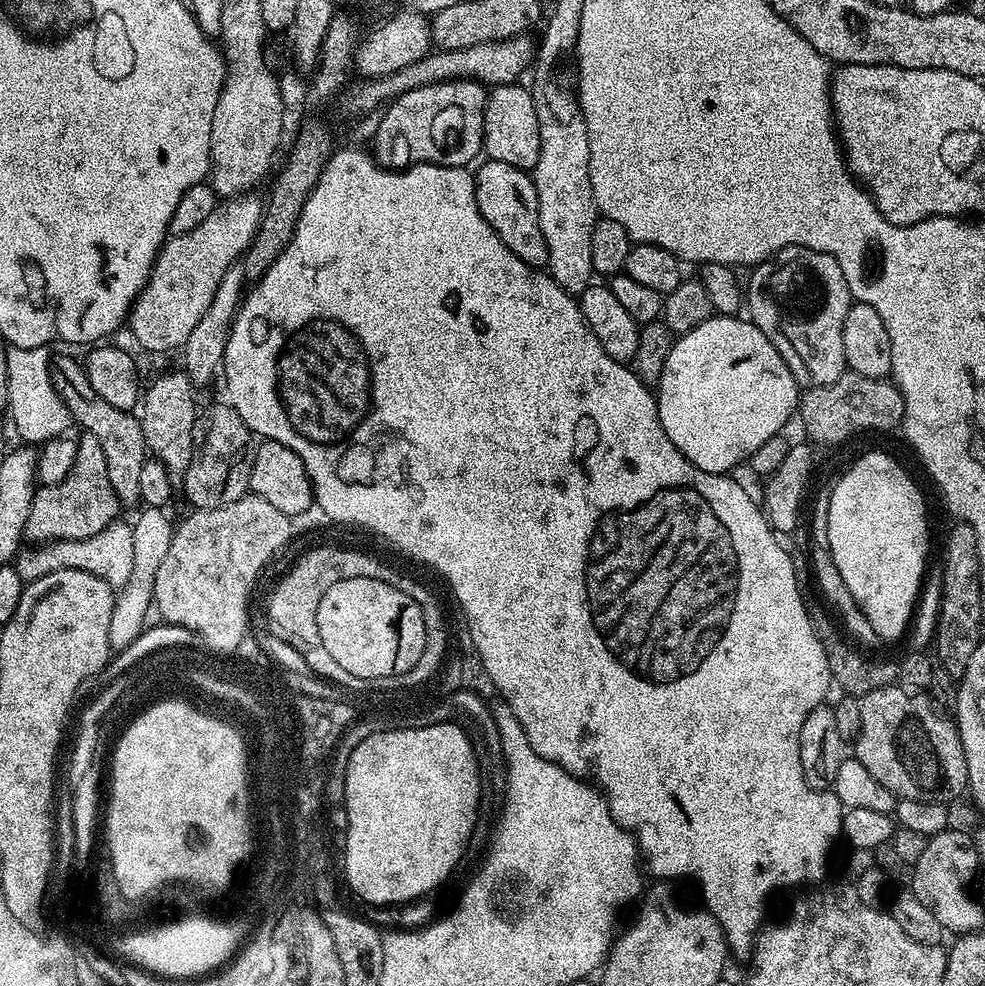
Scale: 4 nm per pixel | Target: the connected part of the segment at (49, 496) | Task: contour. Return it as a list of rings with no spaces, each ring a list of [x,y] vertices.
[[[84,432],[76,440],[76,457],[72,474],[57,484],[37,487],[30,514],[26,518],[24,535],[32,542],[54,540],[85,540],[98,530],[110,526],[121,515],[122,505],[114,490],[108,487],[106,458],[102,458],[102,442],[94,434]]]

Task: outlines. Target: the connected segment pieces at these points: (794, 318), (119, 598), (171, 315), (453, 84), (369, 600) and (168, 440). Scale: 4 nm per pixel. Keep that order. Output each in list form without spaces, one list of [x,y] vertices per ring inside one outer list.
[[[790,244],[775,256],[770,256],[751,269],[752,277],[749,278],[748,284],[746,280],[746,316],[752,321],[754,326],[758,326],[758,330],[762,330],[762,334],[766,334],[766,338],[770,338],[770,342],[778,350],[778,354],[782,354],[782,358],[786,362],[786,366],[790,366],[790,374],[794,374],[797,385],[801,389],[817,388],[818,386],[826,386],[830,382],[834,382],[846,370],[846,350],[842,350],[842,326],[846,322],[846,314],[852,307],[854,301],[850,293],[848,293],[848,283],[846,282],[846,274],[842,274],[842,266],[838,266],[838,262],[830,254],[819,252],[818,250],[810,250],[803,248],[797,244]]]
[[[145,507],[144,512],[135,513],[136,520],[131,521],[132,537],[134,538],[134,570],[130,578],[115,593],[116,605],[114,614],[110,614],[110,646],[113,650],[121,650],[139,638],[141,632],[149,623],[148,608],[153,607],[152,587],[158,566],[162,566],[162,558],[170,554],[172,545],[172,533],[174,531],[174,520],[162,508]]]
[[[256,194],[234,196],[217,203],[214,214],[210,214],[210,218],[206,218],[198,230],[190,230],[190,234],[169,235],[165,239],[160,255],[152,263],[148,281],[132,302],[132,311],[128,313],[126,321],[127,327],[132,327],[133,338],[146,351],[172,352],[175,348],[176,351],[183,349],[186,338],[190,338],[190,330],[194,330],[202,314],[206,314],[206,306],[210,306],[214,290],[218,290],[218,282],[222,282],[222,274],[226,274],[229,266],[237,263],[251,245],[263,212],[261,197],[256,197]]]
[[[443,80],[437,84],[430,86],[418,86],[414,90],[410,90],[406,94],[396,97],[383,109],[384,117],[380,120],[380,125],[376,128],[376,137],[371,137],[370,148],[374,153],[374,159],[381,168],[391,168],[393,170],[403,170],[411,168],[414,164],[441,164],[442,166],[454,166],[455,168],[461,166],[471,165],[471,160],[481,155],[484,147],[484,107],[488,105],[488,92],[485,85],[481,84],[479,80]]]
[[[376,580],[336,584],[324,596],[324,604],[320,604],[320,632],[324,632],[324,644],[328,644],[326,652],[356,678],[380,679],[404,674],[404,668],[412,668],[412,660],[420,656],[424,631],[416,604],[404,600],[400,592],[376,584]]]
[[[177,370],[160,376],[142,392],[142,403],[138,408],[138,419],[142,434],[146,438],[149,453],[166,466],[173,485],[183,485],[184,475],[196,451],[198,439],[198,407],[196,408],[197,389],[187,372]]]

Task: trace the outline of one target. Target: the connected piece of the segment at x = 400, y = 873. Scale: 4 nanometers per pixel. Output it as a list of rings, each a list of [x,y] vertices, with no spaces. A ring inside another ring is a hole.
[[[459,723],[398,728],[370,734],[348,753],[348,812],[352,812],[352,836],[348,836],[348,870],[343,879],[368,906],[399,906],[418,900],[451,874],[464,856],[464,847],[476,828],[480,807],[481,773],[468,733]]]

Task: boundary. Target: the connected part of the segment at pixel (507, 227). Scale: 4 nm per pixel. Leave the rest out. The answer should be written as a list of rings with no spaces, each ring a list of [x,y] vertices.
[[[485,159],[480,169],[475,169],[476,205],[486,222],[502,238],[504,245],[522,262],[532,268],[543,269],[548,262],[548,247],[542,238],[542,226],[538,226],[538,194],[531,175],[523,168],[515,168],[506,162]]]

